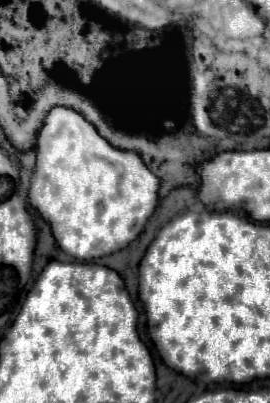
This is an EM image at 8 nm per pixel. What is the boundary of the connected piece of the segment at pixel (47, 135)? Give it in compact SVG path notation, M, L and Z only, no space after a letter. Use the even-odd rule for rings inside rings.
M55 106L41 132L39 132L39 140L37 140L37 166L35 166L35 172L33 172L33 178L31 178L31 186L29 186L29 204L51 224L51 230L53 230L53 236L57 240L57 244L73 258L77 260L93 260L93 258L101 258L101 256L107 256L111 252L117 252L117 250L123 250L129 242L133 242L139 232L143 230L143 226L147 224L147 220L153 216L155 208L157 208L157 202L159 202L159 178L145 166L143 158L137 154L137 152L127 152L127 150L115 150L115 146L111 146L97 130L95 126L85 120L79 112L75 112L73 108L65 108L65 106ZM125 226L131 226L131 234L125 234Z

